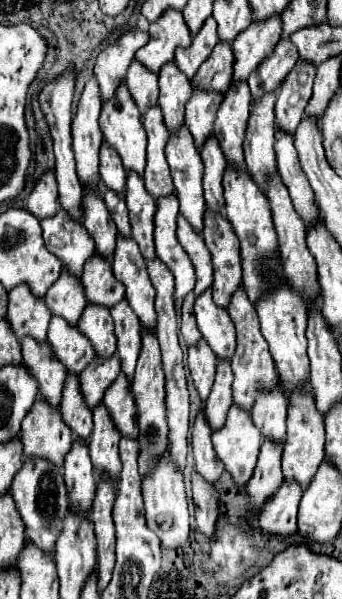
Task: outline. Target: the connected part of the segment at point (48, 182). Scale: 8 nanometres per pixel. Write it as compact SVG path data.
M48 172L48 174L44 174L36 182L36 186L34 186L34 190L32 190L30 198L28 198L26 210L30 214L34 214L38 220L44 220L44 218L56 216L58 208L60 206L58 206L58 186L56 186L56 178L54 178L54 174Z

